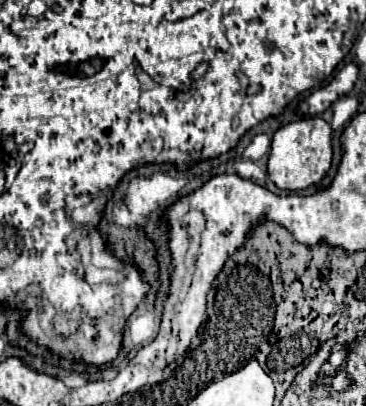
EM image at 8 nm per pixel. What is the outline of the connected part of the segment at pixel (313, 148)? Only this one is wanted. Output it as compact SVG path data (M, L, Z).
M302 117L276 130L267 162L267 175L280 190L304 190L322 180L332 162L332 128L322 118Z

